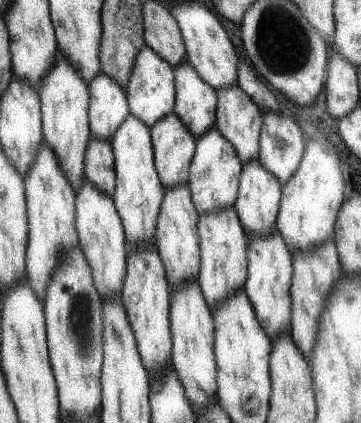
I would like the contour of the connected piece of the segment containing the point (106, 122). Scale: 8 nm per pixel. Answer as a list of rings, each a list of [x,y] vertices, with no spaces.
[[[100,73],[88,82],[87,93],[89,135],[112,142],[114,132],[129,113],[125,88]]]

